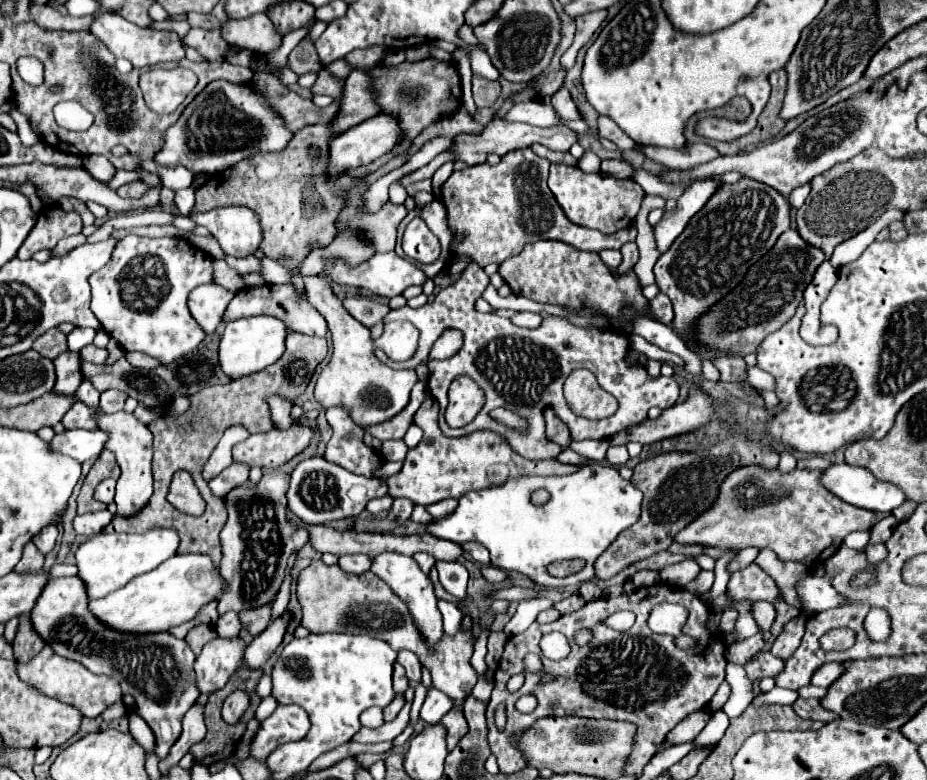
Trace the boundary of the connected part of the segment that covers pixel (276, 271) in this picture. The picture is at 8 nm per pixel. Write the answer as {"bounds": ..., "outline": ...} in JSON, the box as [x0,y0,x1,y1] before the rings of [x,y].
{"bounds":[260,257,292,283],"outline":[[[262,257],[260,259],[260,275],[266,283],[292,283],[292,271],[284,269],[276,259]]]}

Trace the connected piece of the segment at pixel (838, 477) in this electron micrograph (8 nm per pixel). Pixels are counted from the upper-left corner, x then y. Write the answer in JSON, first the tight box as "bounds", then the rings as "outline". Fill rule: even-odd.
{"bounds":[820,463,906,511],"outline":[[[834,463],[822,471],[820,483],[838,499],[868,511],[884,511],[900,507],[906,495],[892,483],[876,479],[866,467]]]}

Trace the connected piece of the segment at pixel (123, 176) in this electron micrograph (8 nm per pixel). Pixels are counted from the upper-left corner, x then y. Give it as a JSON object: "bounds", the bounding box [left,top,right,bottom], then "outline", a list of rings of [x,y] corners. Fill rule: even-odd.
{"bounds":[107,170,140,190],"outline":[[[119,170],[116,171],[111,180],[107,183],[107,185],[113,189],[117,190],[118,187],[122,186],[125,182],[133,182],[140,180],[140,176],[135,171],[124,171]]]}

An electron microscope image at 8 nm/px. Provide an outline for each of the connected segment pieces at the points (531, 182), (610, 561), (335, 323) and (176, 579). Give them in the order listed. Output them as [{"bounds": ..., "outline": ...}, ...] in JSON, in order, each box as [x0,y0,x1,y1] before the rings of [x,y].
[{"bounds":[442,147,636,267],"outline":[[[530,147],[506,153],[498,165],[480,163],[454,171],[442,185],[442,197],[448,211],[448,227],[454,233],[454,255],[468,255],[480,267],[488,263],[502,263],[518,255],[526,243],[534,241],[562,241],[580,251],[600,253],[602,249],[620,249],[626,241],[636,239],[636,227],[630,225],[612,235],[602,235],[596,229],[578,227],[568,221],[552,191],[546,185],[550,161],[538,157]]]},{"bounds":[596,435,778,579],"outline":[[[734,435],[732,439],[708,451],[670,451],[640,461],[634,467],[630,481],[644,493],[642,517],[638,523],[628,527],[628,531],[622,531],[612,547],[608,547],[608,551],[596,559],[598,579],[612,579],[628,565],[668,549],[678,531],[682,531],[688,523],[712,507],[712,503],[718,499],[720,485],[730,475],[730,471],[746,465],[762,465],[766,471],[772,471],[778,465],[778,459],[778,453],[770,451],[768,445],[750,443]]]},{"bounds":[304,275,418,427],"outline":[[[318,275],[310,276],[306,277],[304,283],[306,283],[308,297],[312,299],[312,305],[324,315],[324,319],[328,321],[328,329],[332,333],[332,357],[316,381],[316,389],[314,389],[316,401],[320,403],[322,409],[330,409],[330,407],[346,409],[352,421],[360,427],[392,419],[398,411],[402,411],[408,405],[410,391],[418,381],[416,373],[390,369],[376,359],[376,355],[372,353],[374,339],[370,335],[370,329],[358,323],[344,309],[342,301],[334,297],[326,278]]]},{"bounds":[88,555,224,633],"outline":[[[174,555],[150,573],[138,575],[122,589],[90,601],[88,609],[108,629],[120,633],[156,633],[194,619],[200,607],[218,599],[222,591],[224,581],[206,555]]]}]

